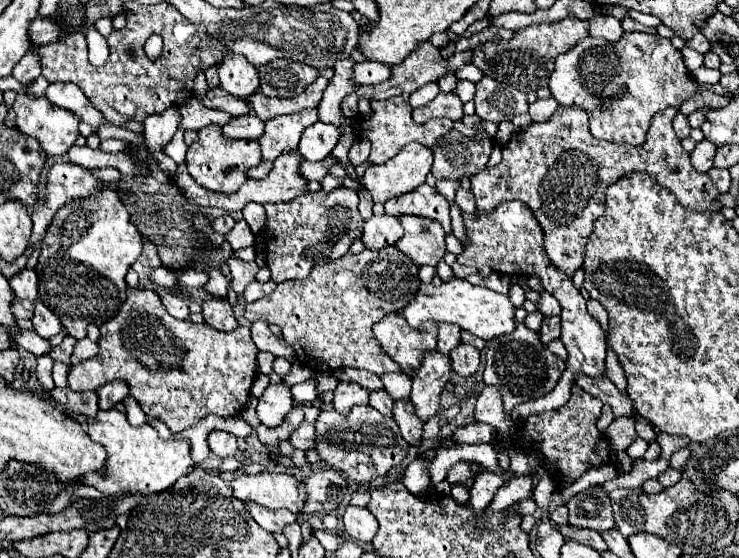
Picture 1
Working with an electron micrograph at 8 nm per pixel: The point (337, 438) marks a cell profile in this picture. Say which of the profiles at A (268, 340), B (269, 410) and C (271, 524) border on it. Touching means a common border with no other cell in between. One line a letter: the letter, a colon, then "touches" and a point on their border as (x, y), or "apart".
A: apart
B: apart
C: apart

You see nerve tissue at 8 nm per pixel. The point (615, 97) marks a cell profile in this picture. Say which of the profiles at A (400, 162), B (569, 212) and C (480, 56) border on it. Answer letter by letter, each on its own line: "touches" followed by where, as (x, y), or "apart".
A: apart
B: touches (615, 142)
C: touches (559, 55)

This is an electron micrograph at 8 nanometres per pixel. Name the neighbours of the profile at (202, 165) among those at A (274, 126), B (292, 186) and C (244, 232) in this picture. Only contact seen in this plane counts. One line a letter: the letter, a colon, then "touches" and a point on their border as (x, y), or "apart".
A: touches (261, 151)
B: touches (237, 188)
C: apart

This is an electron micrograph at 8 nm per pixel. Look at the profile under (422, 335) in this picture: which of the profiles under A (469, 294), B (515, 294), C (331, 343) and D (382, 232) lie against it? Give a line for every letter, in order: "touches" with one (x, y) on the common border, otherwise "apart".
A: touches (411, 325)
B: apart
C: touches (381, 344)
D: apart

